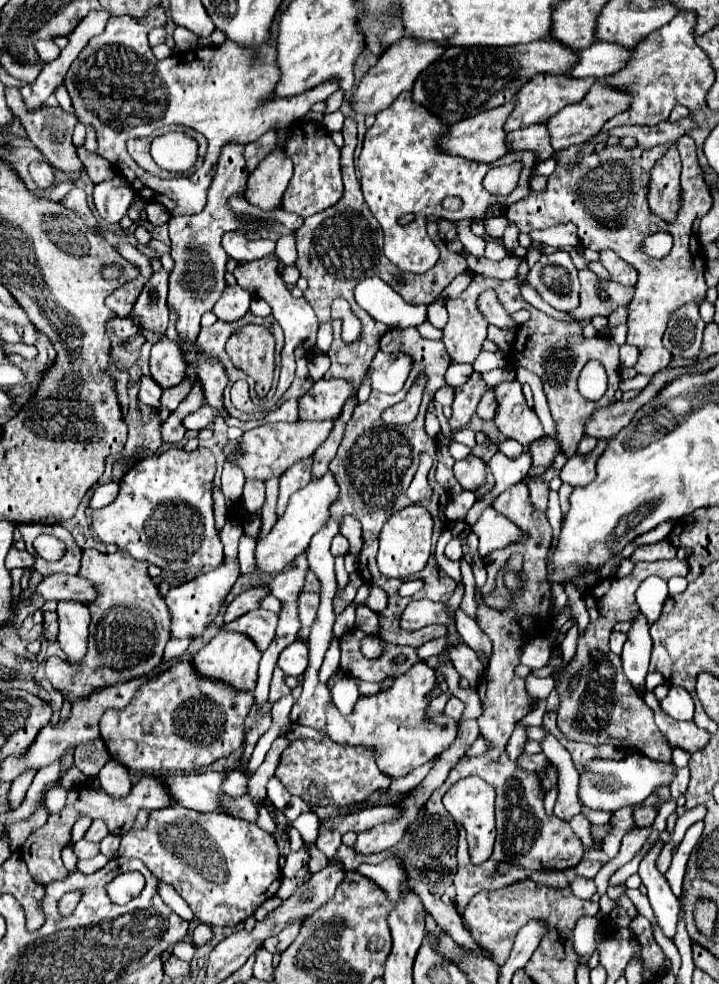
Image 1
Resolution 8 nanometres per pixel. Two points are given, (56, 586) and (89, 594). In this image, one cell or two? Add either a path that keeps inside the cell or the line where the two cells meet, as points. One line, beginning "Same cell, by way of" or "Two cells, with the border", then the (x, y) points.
Same cell, by way of (72, 594)

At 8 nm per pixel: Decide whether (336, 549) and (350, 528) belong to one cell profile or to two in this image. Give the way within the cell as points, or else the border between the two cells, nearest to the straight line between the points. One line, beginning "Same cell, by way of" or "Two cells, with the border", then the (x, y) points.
Two cells, with the border (340, 532), (347, 538), (347, 541), (349, 542), (349, 553)

